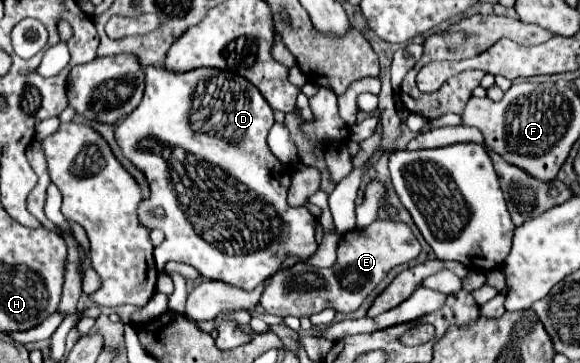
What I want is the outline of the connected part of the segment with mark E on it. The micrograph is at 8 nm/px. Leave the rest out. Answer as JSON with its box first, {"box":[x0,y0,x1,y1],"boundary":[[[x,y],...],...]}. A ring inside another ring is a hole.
{"box":[259,219,421,317],"boundary":[[[377,219],[373,225],[365,229],[353,229],[341,237],[337,263],[333,267],[319,269],[313,265],[299,263],[271,275],[267,287],[261,293],[259,305],[267,313],[279,317],[287,317],[287,315],[311,317],[313,313],[319,313],[327,305],[335,307],[335,311],[351,313],[377,287],[377,283],[387,275],[391,267],[415,259],[419,251],[421,245],[405,223],[393,219]]]}

